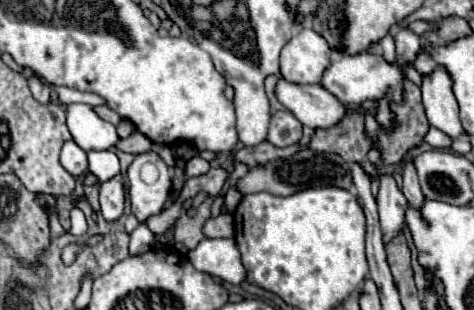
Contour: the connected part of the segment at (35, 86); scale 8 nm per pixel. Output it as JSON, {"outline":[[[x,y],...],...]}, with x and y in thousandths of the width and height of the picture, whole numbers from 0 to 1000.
{"outline":[[[76,248],[63,255],[63,294],[68,294],[68,306],[72,306],[72,319],[76,319],[80,332],[97,339],[97,332],[105,326],[105,287],[93,281]]]}

